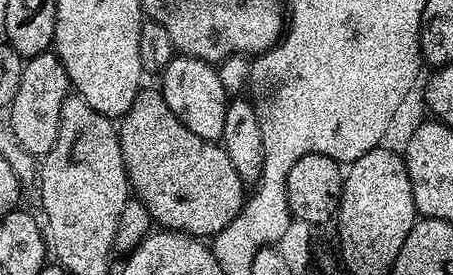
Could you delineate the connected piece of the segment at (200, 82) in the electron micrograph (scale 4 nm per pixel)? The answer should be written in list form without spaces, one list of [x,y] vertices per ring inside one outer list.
[[[178,54],[161,71],[160,79],[160,91],[164,102],[168,102],[168,110],[172,110],[172,114],[176,114],[176,118],[180,118],[180,122],[184,122],[184,126],[196,134],[196,138],[221,141],[228,93],[224,90],[224,82],[220,82],[217,67],[204,60]]]

